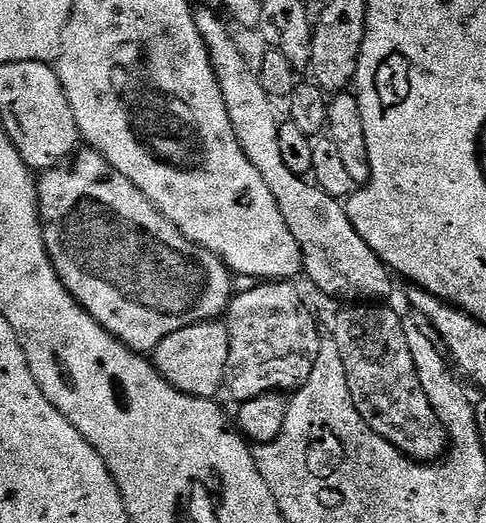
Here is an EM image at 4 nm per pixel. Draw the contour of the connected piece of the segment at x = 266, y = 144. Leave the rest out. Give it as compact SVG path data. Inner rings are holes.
M203 17L197 18L198 33L204 38L212 68L216 74L224 100L230 113L236 136L242 145L246 157L268 185L270 191L282 209L282 215L304 253L303 270L316 282L320 291L328 295L337 295L348 301L384 301L392 291L393 272L385 267L384 262L372 252L370 245L362 239L356 229L345 204L337 196L327 195L307 178L291 172L283 161L280 148L281 120L276 120L274 100L268 95L255 66L248 64L242 48L236 44L228 27L220 23L211 27Z

